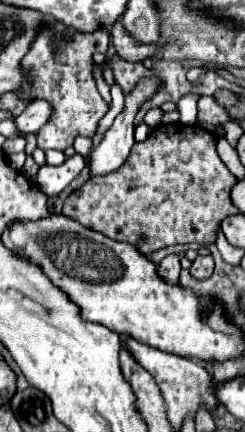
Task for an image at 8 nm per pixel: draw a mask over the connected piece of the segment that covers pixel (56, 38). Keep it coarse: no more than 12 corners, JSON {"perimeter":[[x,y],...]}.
{"perimeter":[[46,18],[22,58],[22,98],[50,102],[38,148],[94,136],[108,112],[94,54],[108,30]]}

